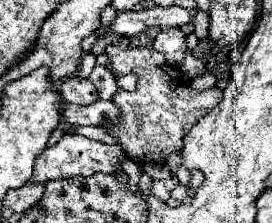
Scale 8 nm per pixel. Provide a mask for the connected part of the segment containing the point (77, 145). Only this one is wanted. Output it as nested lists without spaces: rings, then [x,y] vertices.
[[[65,133],[63,139],[53,145],[47,147],[35,161],[35,171],[31,181],[35,183],[47,183],[51,179],[61,179],[61,177],[73,177],[73,175],[93,175],[93,173],[107,173],[107,175],[117,175],[117,171],[121,169],[121,159],[125,159],[125,153],[119,145],[105,145],[101,141],[93,141],[87,139],[83,135],[71,135]]]

